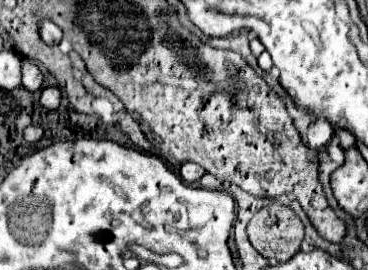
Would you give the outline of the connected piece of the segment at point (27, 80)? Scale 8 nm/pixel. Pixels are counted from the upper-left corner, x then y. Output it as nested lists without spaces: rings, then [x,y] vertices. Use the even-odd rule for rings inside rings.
[[[24,62],[22,66],[22,86],[30,92],[40,90],[42,86],[42,72],[34,62]]]

